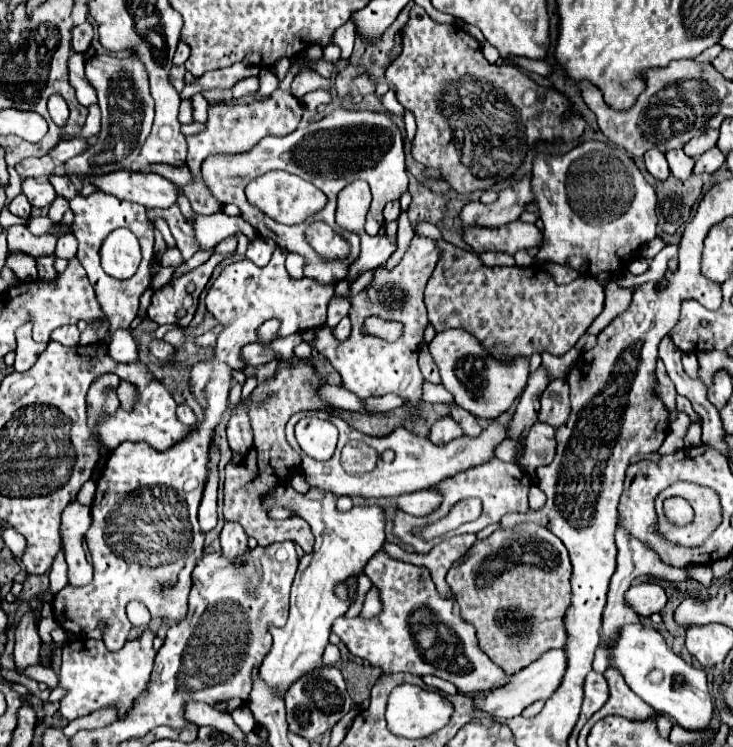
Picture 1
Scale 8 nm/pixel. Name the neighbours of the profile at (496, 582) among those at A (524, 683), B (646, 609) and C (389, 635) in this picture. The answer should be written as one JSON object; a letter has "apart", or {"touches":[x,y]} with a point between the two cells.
{"A":{"touches":[536,659]},"B":"apart","C":{"touches":[477,638]}}

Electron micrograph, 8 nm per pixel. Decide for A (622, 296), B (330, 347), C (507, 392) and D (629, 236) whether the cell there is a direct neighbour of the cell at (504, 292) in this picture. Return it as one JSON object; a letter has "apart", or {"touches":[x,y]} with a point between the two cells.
{"A":{"touches":[602,310]},"B":{"touches":[428,280]},"C":{"touches":[483,345]},"D":{"touches":[588,276]}}

